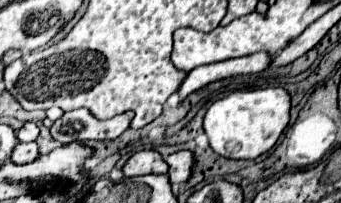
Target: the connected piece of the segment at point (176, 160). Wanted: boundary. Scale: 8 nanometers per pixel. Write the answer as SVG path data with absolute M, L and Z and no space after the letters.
M176 151L170 157L166 157L166 163L170 165L170 171L168 171L170 181L172 183L186 183L192 177L196 157L192 151Z

